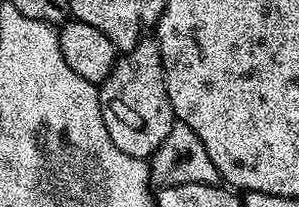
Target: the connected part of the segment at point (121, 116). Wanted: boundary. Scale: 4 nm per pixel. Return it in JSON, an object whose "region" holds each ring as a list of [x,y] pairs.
{"region":[[[146,36],[141,39],[135,48],[124,51],[118,57],[117,63],[111,68],[111,72],[99,86],[99,104],[103,112],[103,124],[107,124],[107,136],[115,140],[115,148],[127,152],[127,156],[151,159],[168,134],[171,132],[175,119],[171,100],[167,96],[167,84],[163,72],[163,56],[156,37]]]}

